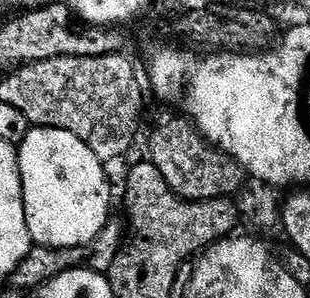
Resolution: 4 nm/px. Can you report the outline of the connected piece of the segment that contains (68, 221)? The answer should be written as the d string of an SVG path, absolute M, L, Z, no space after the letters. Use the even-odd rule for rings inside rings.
M51 125L29 128L24 142L19 142L20 182L24 192L24 210L26 211L26 227L30 231L33 242L45 249L65 251L78 245L91 246L92 241L108 222L112 205L112 189L108 186L108 177L104 174L105 166L90 151L78 135L65 129L57 129Z

